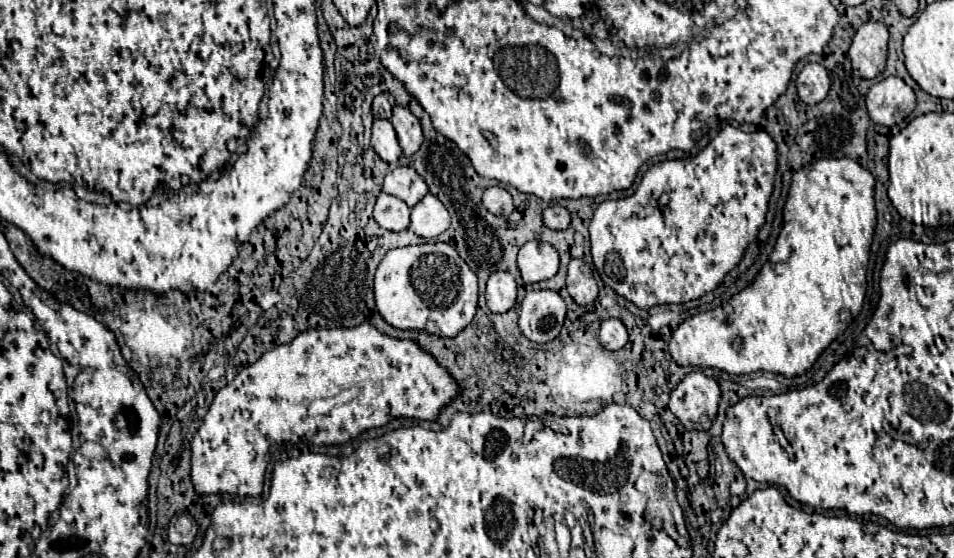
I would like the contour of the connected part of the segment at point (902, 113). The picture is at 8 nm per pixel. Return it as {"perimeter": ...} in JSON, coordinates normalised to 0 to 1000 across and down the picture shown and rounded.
{"perimeter":[[[932,136],[913,154],[909,168],[909,197],[917,222],[940,226],[959,197],[959,165],[942,136]]]}

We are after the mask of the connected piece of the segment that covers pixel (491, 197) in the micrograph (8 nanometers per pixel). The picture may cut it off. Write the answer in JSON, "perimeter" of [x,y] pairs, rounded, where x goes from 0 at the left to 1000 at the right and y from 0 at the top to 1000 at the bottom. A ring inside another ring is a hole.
{"perimeter":[[[515,333],[506,344],[506,369],[519,387],[531,387],[538,380],[536,348],[525,333]]]}

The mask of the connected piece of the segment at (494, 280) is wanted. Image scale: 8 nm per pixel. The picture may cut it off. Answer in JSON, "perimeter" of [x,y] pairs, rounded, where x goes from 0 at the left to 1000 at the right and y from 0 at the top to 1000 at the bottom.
{"perimeter":[[[519,487],[513,495],[508,538],[515,559],[529,563],[531,556],[536,556],[536,545],[540,548],[540,534],[542,534],[542,509],[534,487]]]}

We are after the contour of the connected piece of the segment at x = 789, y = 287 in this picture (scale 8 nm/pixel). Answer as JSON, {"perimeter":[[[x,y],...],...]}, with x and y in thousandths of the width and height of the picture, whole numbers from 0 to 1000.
{"perimeter":[[[892,283],[856,287],[833,308],[821,376],[821,412],[806,470],[798,480],[789,509],[768,530],[760,548],[724,566],[712,581],[701,613],[703,642],[712,656],[741,656],[764,670],[800,663],[831,677],[850,663],[858,634],[886,591],[879,559],[890,556],[894,566],[903,559],[911,444],[919,401],[915,348],[917,319]]]}

